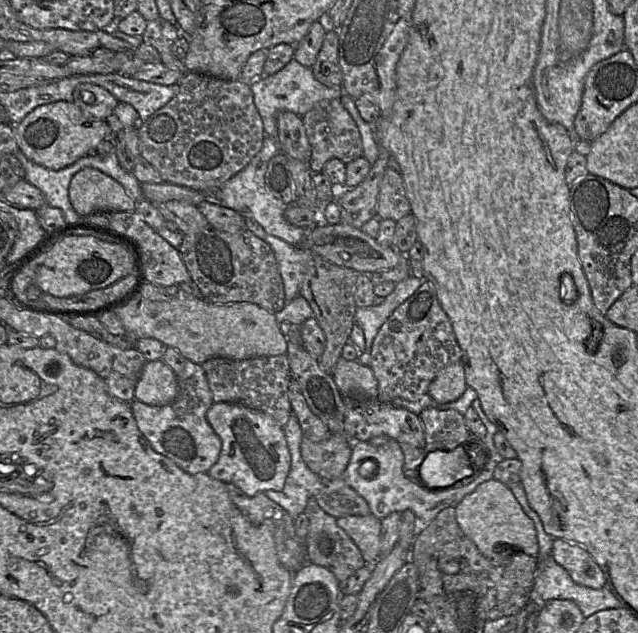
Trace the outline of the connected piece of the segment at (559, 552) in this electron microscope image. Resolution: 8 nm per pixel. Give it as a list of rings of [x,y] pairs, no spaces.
[[[553,539],[551,557],[577,584],[593,589],[605,587],[606,579],[603,571],[582,546],[563,539]]]

